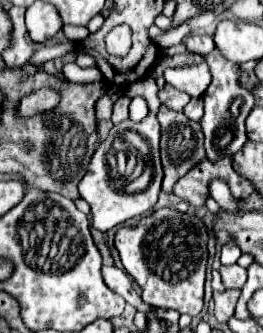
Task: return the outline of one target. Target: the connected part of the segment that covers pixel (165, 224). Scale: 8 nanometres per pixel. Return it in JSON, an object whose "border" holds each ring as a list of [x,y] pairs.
{"border":[[[159,208],[135,226],[121,226],[115,234],[123,268],[141,286],[141,298],[155,308],[173,308],[197,316],[203,308],[203,284],[207,266],[207,226],[197,214]]]}

